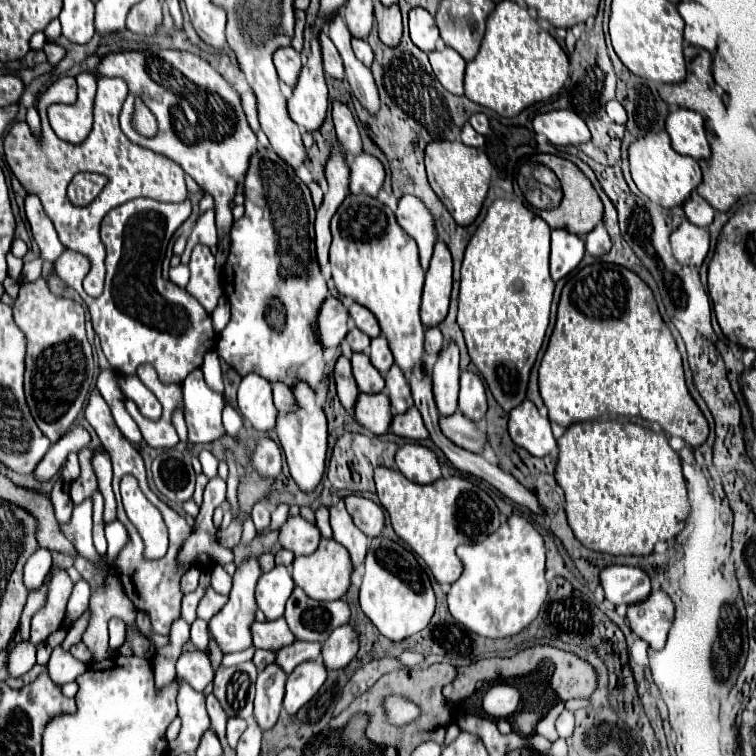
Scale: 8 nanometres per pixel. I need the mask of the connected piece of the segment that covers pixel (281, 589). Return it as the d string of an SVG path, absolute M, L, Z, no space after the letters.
M275 566L273 570L265 572L263 576L259 576L259 584L255 586L255 600L257 600L257 608L265 614L267 620L277 620L283 616L285 612L285 602L289 600L291 592L293 592L293 578L287 572L285 566Z

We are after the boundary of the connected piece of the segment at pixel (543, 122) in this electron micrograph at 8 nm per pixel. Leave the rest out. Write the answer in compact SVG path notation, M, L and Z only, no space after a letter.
M553 110L533 118L533 128L553 146L579 146L591 140L587 124L571 110Z

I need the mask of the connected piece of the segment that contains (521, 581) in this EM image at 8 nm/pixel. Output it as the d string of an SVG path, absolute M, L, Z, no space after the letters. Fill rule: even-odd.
M511 516L505 524L499 526L495 534L487 536L487 540L479 544L461 544L457 548L457 556L463 560L465 570L459 576L459 580L451 584L451 590L447 592L449 610L457 622L477 632L479 636L507 638L521 632L535 620L547 598L547 582L545 582L545 544L541 534L531 526L531 522L527 522L521 516Z

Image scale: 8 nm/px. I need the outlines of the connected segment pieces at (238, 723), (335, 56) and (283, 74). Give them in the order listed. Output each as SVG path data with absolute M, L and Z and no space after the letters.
M229 718L227 720L227 744L231 748L235 748L239 736L245 732L245 728L247 728L247 722L241 718Z
M325 30L321 32L319 42L321 42L321 48L323 48L323 66L325 66L325 74L327 74L327 76L331 76L331 78L343 80L345 72L343 72L341 56L339 56L339 52L337 52L335 44L331 44L331 38L327 36L327 32L325 32Z
M291 46L289 48L279 48L275 52L275 68L277 68L277 74L279 74L281 82L285 82L287 86L293 88L297 84L299 72L301 72L299 52L293 50Z

